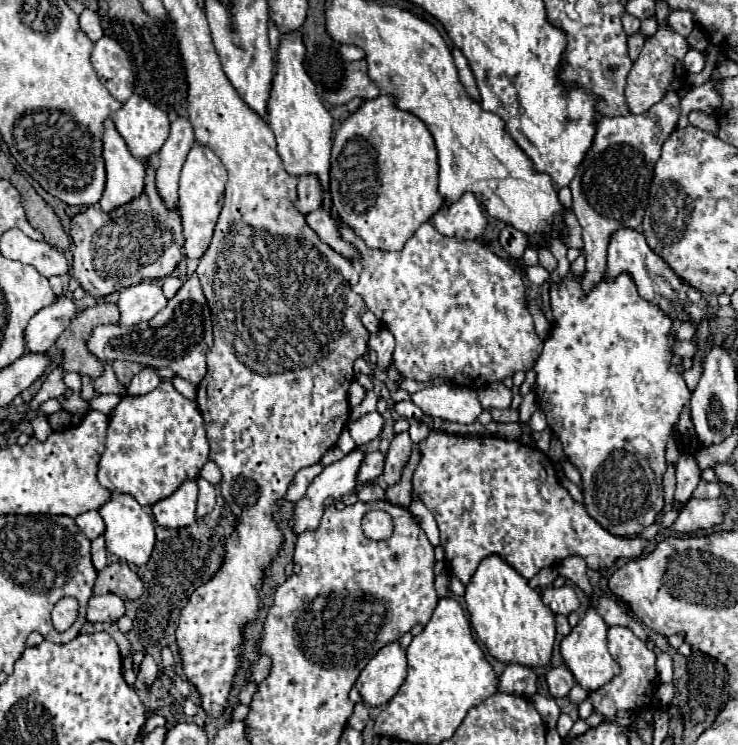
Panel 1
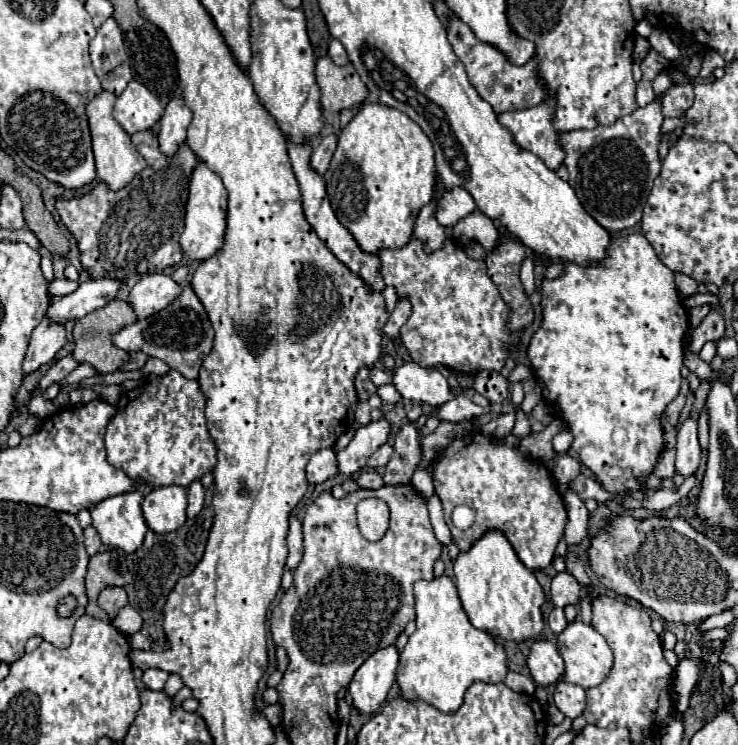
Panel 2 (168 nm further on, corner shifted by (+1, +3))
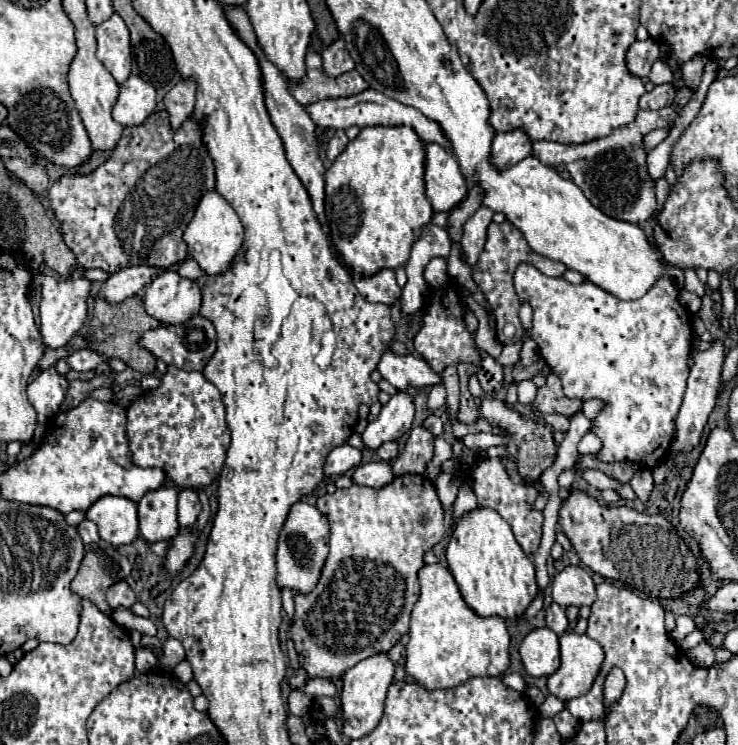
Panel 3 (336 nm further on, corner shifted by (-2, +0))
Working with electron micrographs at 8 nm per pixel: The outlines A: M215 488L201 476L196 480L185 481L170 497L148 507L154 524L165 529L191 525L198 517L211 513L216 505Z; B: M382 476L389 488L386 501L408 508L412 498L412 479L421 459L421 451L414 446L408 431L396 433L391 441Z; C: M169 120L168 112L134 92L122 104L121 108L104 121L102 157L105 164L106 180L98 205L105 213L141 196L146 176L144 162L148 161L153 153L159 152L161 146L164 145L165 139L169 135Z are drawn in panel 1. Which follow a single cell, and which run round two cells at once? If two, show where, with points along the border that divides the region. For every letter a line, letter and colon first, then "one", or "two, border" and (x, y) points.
A: two, border (196, 480), (195, 515), (197, 518)
B: two, border (414, 446), (411, 449), (408, 460), (404, 464), (399, 480), (389, 487)
C: two, border (110, 117), (116, 131), (127, 145), (128, 150), (138, 160), (143, 162)

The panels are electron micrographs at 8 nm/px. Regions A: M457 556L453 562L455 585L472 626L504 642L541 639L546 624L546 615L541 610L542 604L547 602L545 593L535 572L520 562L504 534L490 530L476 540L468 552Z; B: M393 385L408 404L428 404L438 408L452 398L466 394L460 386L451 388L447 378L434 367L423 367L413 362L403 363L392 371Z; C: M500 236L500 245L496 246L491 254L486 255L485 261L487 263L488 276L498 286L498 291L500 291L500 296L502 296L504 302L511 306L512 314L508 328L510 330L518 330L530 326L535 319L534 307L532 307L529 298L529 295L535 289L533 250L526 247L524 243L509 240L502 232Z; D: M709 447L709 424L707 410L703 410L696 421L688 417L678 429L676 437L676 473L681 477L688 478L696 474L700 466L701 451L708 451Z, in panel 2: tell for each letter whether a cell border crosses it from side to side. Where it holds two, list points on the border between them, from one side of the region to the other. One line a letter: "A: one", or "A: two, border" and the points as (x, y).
A: one
B: one
C: two, border (531, 258), (526, 257), (521, 262), (518, 273), (523, 290), (528, 295)
D: two, border (697, 421), (697, 442), (701, 450)

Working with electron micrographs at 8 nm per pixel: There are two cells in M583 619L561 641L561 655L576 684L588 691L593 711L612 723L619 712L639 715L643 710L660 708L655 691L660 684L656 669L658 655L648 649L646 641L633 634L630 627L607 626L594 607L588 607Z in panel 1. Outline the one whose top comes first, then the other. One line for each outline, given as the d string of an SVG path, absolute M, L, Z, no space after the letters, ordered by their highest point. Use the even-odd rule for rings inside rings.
M588 607L583 619L572 627L571 631L561 641L561 655L566 667L571 671L572 677L575 678L576 684L579 684L585 691L593 692L602 685L609 683L615 675L619 674L619 664L611 653L609 653L607 643L608 626L603 618L594 607Z
M608 626L609 653L619 664L620 671L606 685L602 685L596 691L588 692L593 711L601 715L605 722L614 722L618 713L622 711L629 711L632 715L637 716L645 709L656 711L660 708L658 698L655 697L655 691L660 684L656 669L658 655L648 649L645 642L640 637L636 637L630 627Z

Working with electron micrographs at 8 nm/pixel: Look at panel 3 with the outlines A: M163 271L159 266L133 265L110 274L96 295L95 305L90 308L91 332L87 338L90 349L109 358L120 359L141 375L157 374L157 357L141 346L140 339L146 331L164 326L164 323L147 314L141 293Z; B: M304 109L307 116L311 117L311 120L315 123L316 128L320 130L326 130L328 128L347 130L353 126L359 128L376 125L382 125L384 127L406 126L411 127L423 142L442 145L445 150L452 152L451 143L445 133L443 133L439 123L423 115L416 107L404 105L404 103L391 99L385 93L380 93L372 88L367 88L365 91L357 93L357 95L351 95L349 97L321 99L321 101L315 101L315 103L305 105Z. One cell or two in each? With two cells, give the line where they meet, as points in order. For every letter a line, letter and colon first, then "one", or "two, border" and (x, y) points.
A: two, border (140, 295), (132, 294), (116, 303), (111, 303), (105, 298), (96, 298)
B: one

